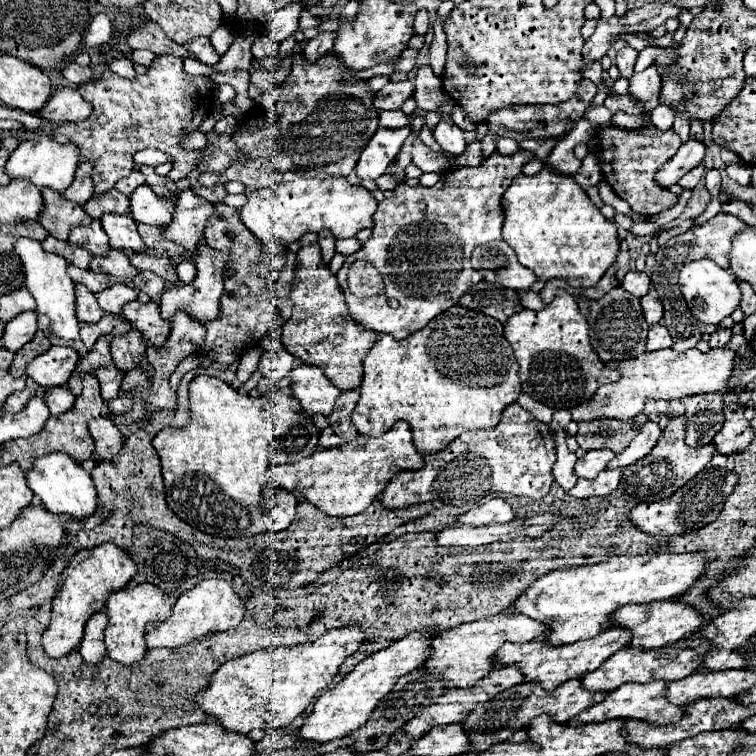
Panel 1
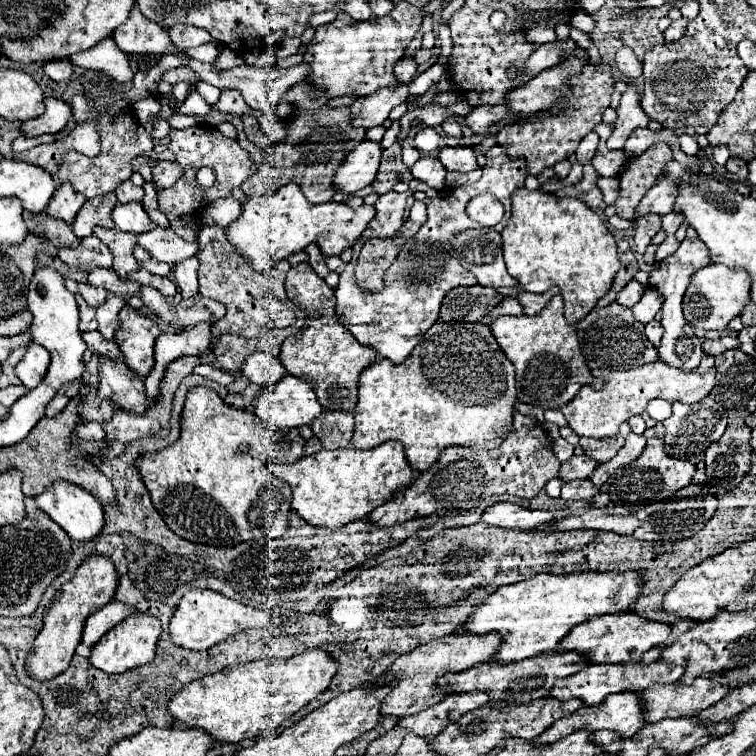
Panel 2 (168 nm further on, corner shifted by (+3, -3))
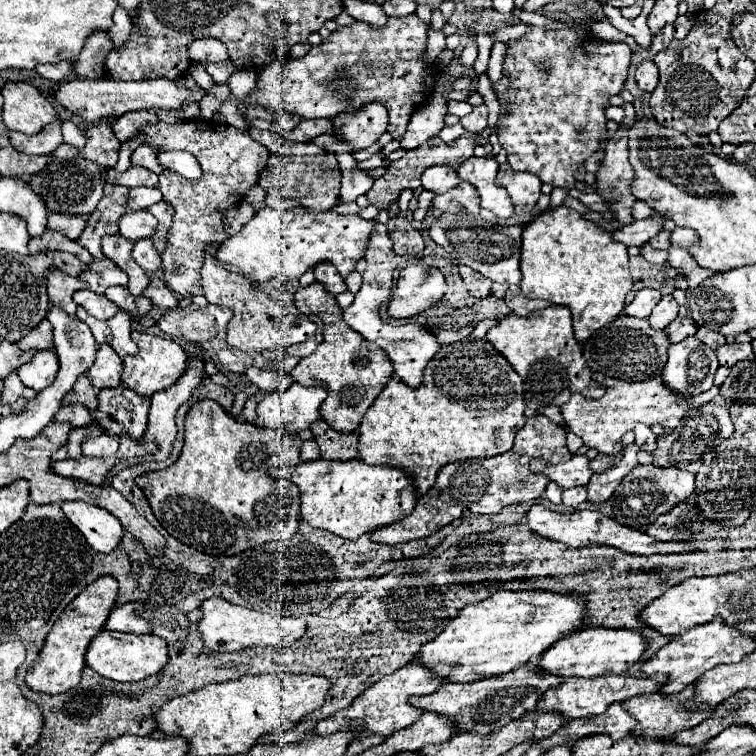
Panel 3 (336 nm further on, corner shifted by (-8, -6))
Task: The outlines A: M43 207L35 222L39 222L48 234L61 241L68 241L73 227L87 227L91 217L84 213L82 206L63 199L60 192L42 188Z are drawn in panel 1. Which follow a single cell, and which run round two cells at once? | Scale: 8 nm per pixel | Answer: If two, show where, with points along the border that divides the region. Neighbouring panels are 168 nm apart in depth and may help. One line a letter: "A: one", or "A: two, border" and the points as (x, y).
A: one

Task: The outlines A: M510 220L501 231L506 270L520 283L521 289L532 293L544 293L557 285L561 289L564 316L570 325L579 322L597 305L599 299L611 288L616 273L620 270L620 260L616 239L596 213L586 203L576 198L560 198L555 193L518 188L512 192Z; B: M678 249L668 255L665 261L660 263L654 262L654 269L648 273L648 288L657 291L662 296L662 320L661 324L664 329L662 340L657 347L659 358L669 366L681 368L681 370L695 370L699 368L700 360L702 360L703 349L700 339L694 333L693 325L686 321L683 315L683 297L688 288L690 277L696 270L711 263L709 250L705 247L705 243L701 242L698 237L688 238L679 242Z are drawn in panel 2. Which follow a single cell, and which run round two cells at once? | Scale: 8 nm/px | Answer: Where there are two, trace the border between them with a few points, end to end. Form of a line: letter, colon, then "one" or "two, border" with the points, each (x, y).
A: one
B: one

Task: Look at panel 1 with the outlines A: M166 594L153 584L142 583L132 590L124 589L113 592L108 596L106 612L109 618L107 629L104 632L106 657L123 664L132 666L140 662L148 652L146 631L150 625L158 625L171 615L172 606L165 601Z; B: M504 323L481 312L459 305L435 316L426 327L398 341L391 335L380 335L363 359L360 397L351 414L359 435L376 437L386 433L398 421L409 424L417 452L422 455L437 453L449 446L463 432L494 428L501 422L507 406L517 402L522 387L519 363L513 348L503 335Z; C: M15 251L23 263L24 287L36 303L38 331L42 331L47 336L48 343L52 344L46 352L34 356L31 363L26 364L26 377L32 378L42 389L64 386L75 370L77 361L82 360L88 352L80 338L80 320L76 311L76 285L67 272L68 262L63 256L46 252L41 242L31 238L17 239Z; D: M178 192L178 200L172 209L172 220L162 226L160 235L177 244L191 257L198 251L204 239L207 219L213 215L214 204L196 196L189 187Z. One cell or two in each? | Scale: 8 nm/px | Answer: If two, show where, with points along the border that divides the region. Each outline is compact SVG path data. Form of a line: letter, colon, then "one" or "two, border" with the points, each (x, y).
A: one
B: one
C: two, border (52, 346), (68, 346), (75, 353), (77, 360)
D: one

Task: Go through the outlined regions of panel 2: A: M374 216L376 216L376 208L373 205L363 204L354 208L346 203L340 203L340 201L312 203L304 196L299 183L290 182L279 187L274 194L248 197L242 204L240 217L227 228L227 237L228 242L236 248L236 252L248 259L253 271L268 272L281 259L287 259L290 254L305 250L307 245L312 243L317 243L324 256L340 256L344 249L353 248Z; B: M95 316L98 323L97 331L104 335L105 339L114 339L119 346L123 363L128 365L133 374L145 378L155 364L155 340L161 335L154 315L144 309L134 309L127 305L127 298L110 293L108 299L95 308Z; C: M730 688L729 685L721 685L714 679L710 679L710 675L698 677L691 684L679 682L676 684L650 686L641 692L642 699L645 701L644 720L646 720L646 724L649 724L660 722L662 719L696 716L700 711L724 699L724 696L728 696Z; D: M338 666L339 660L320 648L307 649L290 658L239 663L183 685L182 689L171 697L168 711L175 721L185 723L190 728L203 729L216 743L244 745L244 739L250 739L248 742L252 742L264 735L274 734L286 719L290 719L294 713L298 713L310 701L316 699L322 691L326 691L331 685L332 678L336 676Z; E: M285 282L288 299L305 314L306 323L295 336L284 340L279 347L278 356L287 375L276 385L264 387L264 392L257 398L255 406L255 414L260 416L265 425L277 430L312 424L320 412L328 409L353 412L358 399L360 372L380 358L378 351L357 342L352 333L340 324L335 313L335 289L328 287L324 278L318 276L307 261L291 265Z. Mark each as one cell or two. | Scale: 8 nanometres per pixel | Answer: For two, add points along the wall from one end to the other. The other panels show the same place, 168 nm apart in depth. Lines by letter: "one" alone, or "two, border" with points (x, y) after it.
A: one
B: two, border (126, 304), (118, 312), (118, 328), (114, 332), (114, 338)
C: one
D: one
E: two, border (287, 374), (294, 374), (302, 378), (311, 387), (317, 401), (325, 409)

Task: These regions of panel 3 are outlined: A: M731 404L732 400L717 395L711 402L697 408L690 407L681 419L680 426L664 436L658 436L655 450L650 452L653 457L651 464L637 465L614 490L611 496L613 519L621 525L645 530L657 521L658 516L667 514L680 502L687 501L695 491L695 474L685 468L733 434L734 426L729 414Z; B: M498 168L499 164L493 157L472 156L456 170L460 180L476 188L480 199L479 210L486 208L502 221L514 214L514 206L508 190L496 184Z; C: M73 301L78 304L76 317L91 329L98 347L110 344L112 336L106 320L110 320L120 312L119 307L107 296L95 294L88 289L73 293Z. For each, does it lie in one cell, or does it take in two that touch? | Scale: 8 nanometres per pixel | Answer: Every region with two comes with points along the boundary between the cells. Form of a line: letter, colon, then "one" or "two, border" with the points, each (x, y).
A: two, border (651, 464), (659, 467), (674, 466), (684, 469)
B: one
C: two, border (78, 307), (81, 306), (94, 317), (105, 321)

